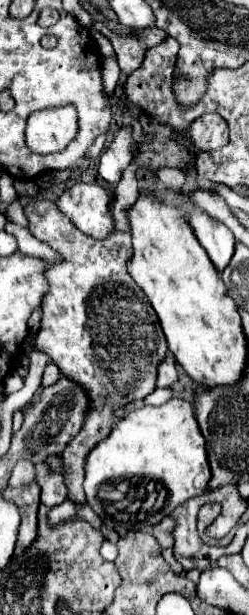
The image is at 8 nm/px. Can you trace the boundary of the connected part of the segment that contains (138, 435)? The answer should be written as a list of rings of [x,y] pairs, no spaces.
[[[169,399],[159,407],[147,405],[137,411],[131,411],[123,421],[115,425],[107,439],[97,443],[97,447],[89,451],[85,459],[83,489],[87,495],[87,503],[95,509],[97,515],[107,519],[105,509],[97,497],[99,487],[105,481],[121,477],[123,479],[145,477],[155,485],[155,491],[151,493],[151,497],[155,495],[155,505],[151,507],[149,521],[145,527],[157,525],[175,507],[205,493],[207,483],[211,479],[211,471],[205,457],[205,439],[199,433],[193,407],[189,405],[189,401]]]

